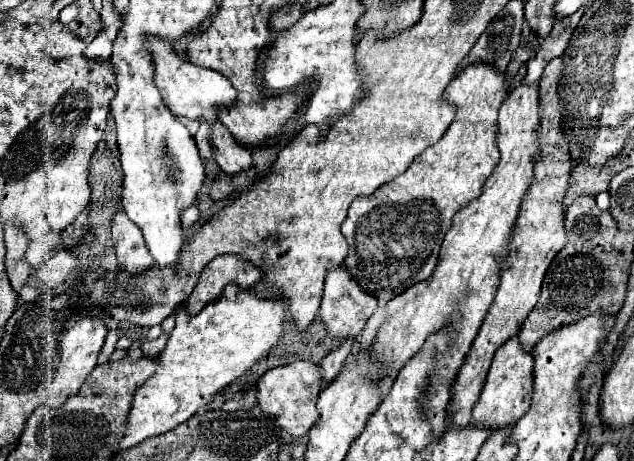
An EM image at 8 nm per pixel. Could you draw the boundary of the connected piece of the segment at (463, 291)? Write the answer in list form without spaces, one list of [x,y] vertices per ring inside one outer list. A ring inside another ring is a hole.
[[[537,82],[533,84],[519,84],[507,100],[501,104],[499,110],[499,138],[497,148],[501,152],[501,160],[483,188],[483,194],[469,202],[469,206],[453,216],[453,226],[445,234],[439,252],[439,264],[435,266],[431,278],[425,282],[411,286],[399,298],[393,298],[387,304],[387,318],[381,324],[375,342],[371,344],[373,356],[389,378],[395,378],[397,372],[403,368],[405,360],[409,360],[427,336],[449,324],[455,328],[453,344],[441,354],[437,360],[437,370],[431,374],[431,386],[427,388],[427,402],[425,410],[429,414],[431,426],[435,434],[441,434],[445,424],[445,406],[449,404],[449,388],[451,382],[461,368],[471,342],[475,340],[479,326],[487,314],[495,298],[495,290],[499,286],[501,264],[507,260],[509,236],[513,234],[517,214],[521,210],[523,196],[527,188],[533,184],[533,166],[535,166],[535,152],[539,150],[537,142],[537,126],[539,126],[539,98],[537,98]]]

